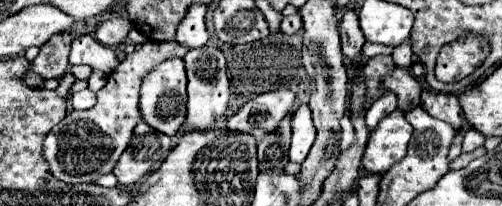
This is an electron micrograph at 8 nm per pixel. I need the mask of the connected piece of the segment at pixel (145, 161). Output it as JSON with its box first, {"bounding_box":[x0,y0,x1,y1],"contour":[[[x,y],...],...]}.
{"bounding_box":[112,122,172,184],"contour":[[[140,122],[128,142],[128,148],[120,156],[120,162],[112,170],[112,174],[118,178],[118,184],[136,184],[146,174],[156,170],[156,166],[160,166],[168,156],[170,144],[172,138],[152,130],[146,122]]]}

